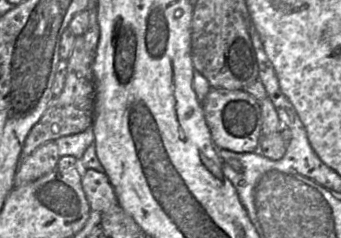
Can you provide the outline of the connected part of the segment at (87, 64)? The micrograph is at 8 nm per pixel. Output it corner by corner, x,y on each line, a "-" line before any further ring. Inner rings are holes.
84,35
76,36
72,53
68,59
63,90
59,96
53,98
43,116
28,134
19,157
19,166
41,145
60,137
81,133
89,126
93,126
96,101
93,62
94,58
85,48

